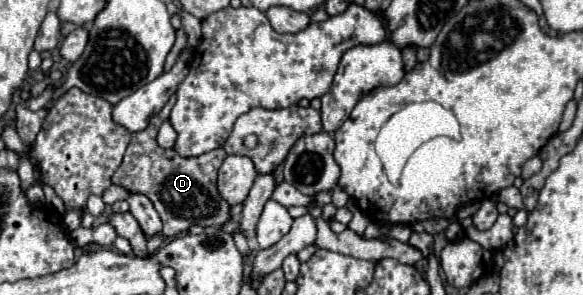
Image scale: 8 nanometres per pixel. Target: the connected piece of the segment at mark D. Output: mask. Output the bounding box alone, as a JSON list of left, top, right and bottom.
[112,104,230,238]

